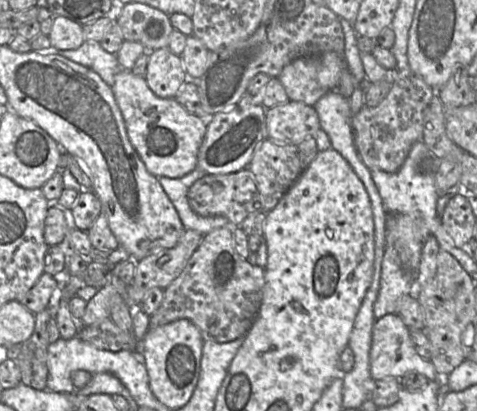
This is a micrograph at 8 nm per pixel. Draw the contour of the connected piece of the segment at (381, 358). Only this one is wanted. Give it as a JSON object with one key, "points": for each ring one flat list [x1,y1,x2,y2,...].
{"points":[[395,313,377,319,372,328,370,350,370,373,377,381,385,378,401,379,409,372,419,372,428,380,437,381,438,374,431,360,422,358,415,350,410,338,409,328]]}

